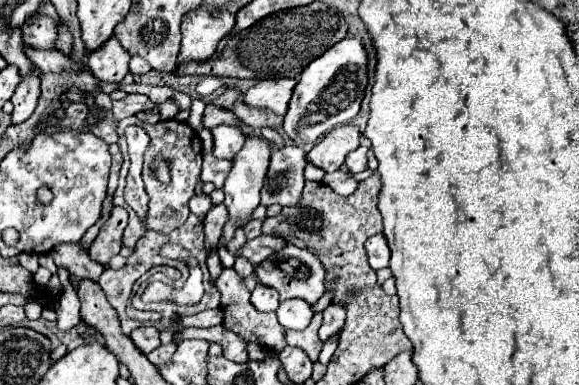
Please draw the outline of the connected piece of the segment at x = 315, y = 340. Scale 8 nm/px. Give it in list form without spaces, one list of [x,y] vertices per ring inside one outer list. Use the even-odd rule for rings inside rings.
[[[314,314],[312,322],[310,322],[310,326],[306,326],[306,330],[300,330],[300,332],[288,330],[286,332],[286,342],[290,346],[298,346],[300,350],[304,350],[312,362],[318,360],[318,354],[322,350],[322,342],[320,342],[320,338],[316,334],[320,324],[322,324],[322,314]]]

